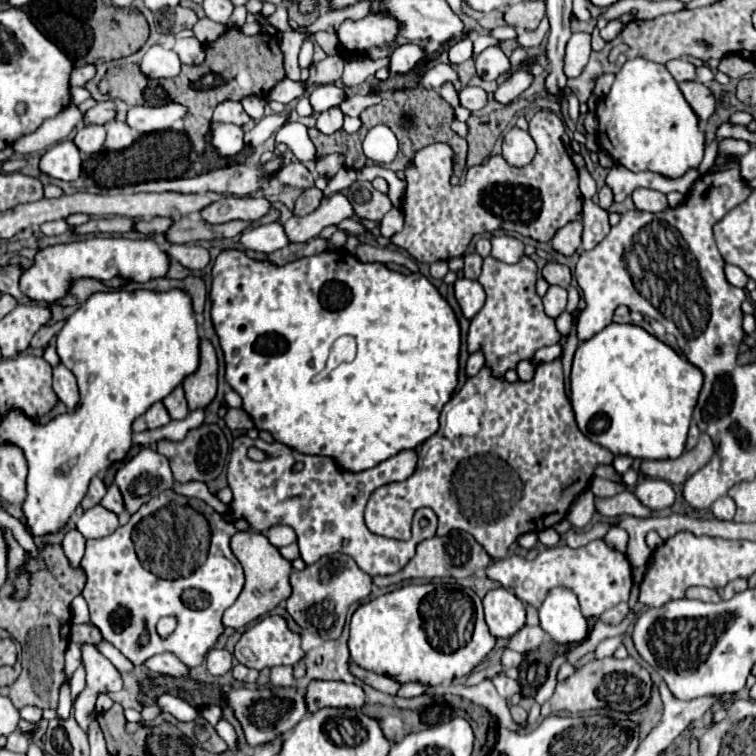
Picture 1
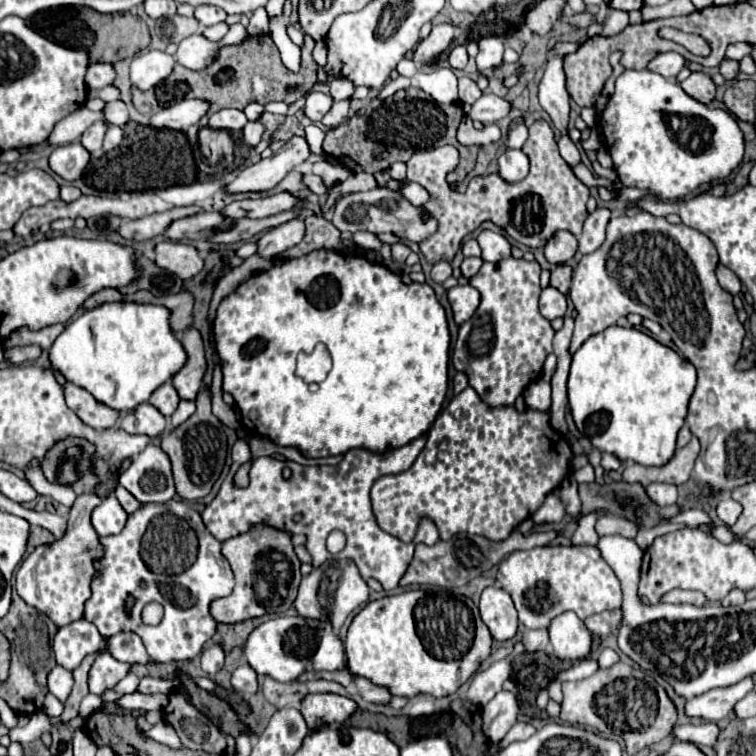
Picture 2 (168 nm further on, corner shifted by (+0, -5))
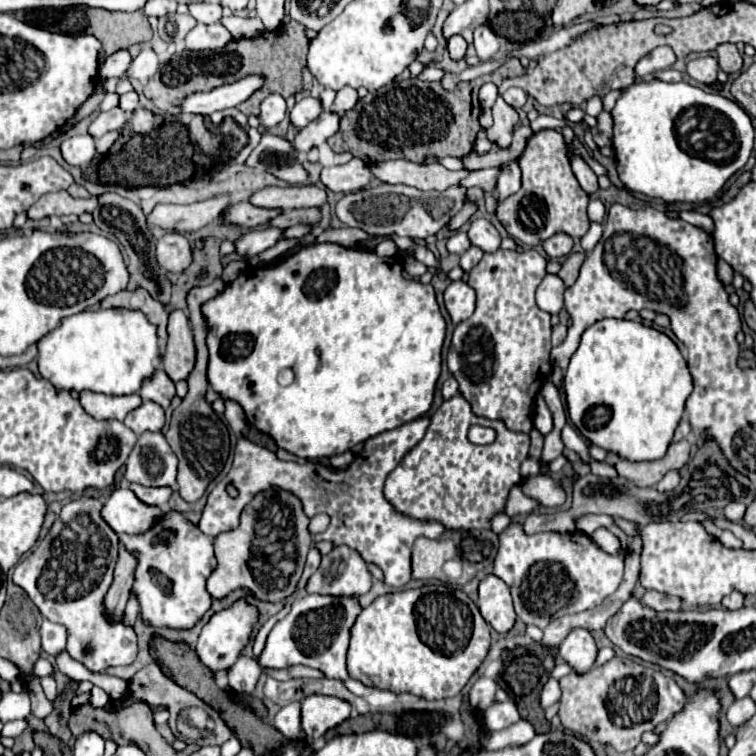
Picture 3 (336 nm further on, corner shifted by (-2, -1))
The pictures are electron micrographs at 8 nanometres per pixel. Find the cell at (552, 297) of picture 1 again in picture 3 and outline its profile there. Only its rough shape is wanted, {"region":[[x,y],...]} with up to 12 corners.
{"region":[[546,275],[536,291],[536,303],[546,313],[564,307],[564,283]]}

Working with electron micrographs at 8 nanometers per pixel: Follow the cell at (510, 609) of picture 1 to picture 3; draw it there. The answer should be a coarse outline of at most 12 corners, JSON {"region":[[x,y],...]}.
{"region":[[496,575],[480,581],[478,607],[498,631],[514,627],[508,585]]}

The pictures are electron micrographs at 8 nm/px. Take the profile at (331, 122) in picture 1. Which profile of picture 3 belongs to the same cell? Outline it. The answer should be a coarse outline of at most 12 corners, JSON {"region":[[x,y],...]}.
{"region":[[342,87],[334,103],[330,113],[342,117],[358,103],[356,89]]}

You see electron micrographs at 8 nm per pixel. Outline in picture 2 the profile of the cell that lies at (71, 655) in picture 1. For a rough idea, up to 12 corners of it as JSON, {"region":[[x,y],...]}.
{"region":[[64,667],[48,673],[48,689],[62,703],[72,689],[72,673]]}

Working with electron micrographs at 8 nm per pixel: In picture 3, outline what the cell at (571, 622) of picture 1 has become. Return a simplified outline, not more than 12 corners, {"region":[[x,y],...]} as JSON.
{"region":[[572,629],[558,647],[578,673],[592,669],[596,643],[590,631]]}

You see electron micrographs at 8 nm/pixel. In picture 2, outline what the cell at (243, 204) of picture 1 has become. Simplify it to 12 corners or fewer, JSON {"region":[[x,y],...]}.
{"region":[[288,191],[242,199],[222,209],[230,219],[262,219],[294,209]]}

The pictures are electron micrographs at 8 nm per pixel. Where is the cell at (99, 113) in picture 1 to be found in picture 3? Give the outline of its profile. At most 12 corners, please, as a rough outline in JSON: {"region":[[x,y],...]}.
{"region":[[136,91],[120,95],[120,109],[132,113],[138,107]]}

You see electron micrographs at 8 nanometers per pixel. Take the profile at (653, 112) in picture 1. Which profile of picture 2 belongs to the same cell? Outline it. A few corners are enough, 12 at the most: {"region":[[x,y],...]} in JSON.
{"region":[[630,69],[602,113],[620,181],[660,201],[728,179],[732,113]]}

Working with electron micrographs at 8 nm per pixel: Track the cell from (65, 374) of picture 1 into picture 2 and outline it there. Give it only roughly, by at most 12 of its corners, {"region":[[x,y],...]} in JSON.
{"region":[[64,385],[68,407],[102,431],[120,419],[116,409],[98,403],[86,389]]}

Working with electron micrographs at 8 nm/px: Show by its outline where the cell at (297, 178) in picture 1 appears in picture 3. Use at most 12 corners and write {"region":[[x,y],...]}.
{"region":[[358,159],[324,167],[322,185],[338,193],[364,189],[374,177]]}

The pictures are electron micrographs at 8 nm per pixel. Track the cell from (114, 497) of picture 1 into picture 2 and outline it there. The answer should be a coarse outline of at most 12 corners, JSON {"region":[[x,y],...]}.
{"region":[[122,485],[114,493],[126,513],[140,509],[140,501]]}

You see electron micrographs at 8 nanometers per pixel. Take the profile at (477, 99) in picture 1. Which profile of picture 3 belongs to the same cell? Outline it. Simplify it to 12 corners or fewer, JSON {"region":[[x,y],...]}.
{"region":[[510,87],[502,93],[510,107],[518,109],[526,103],[526,91]]}

